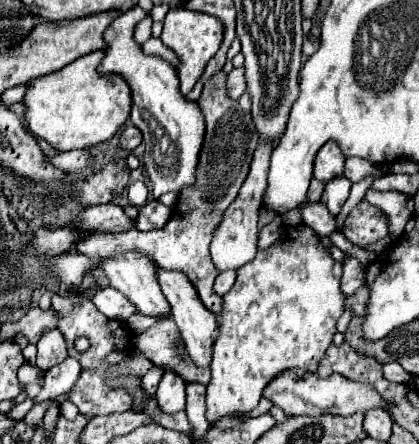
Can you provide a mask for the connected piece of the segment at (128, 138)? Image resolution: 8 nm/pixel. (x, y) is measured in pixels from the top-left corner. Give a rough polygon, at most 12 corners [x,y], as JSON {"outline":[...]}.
{"outline":[[126,124],[120,134],[120,146],[134,150],[142,142],[142,132]]}

